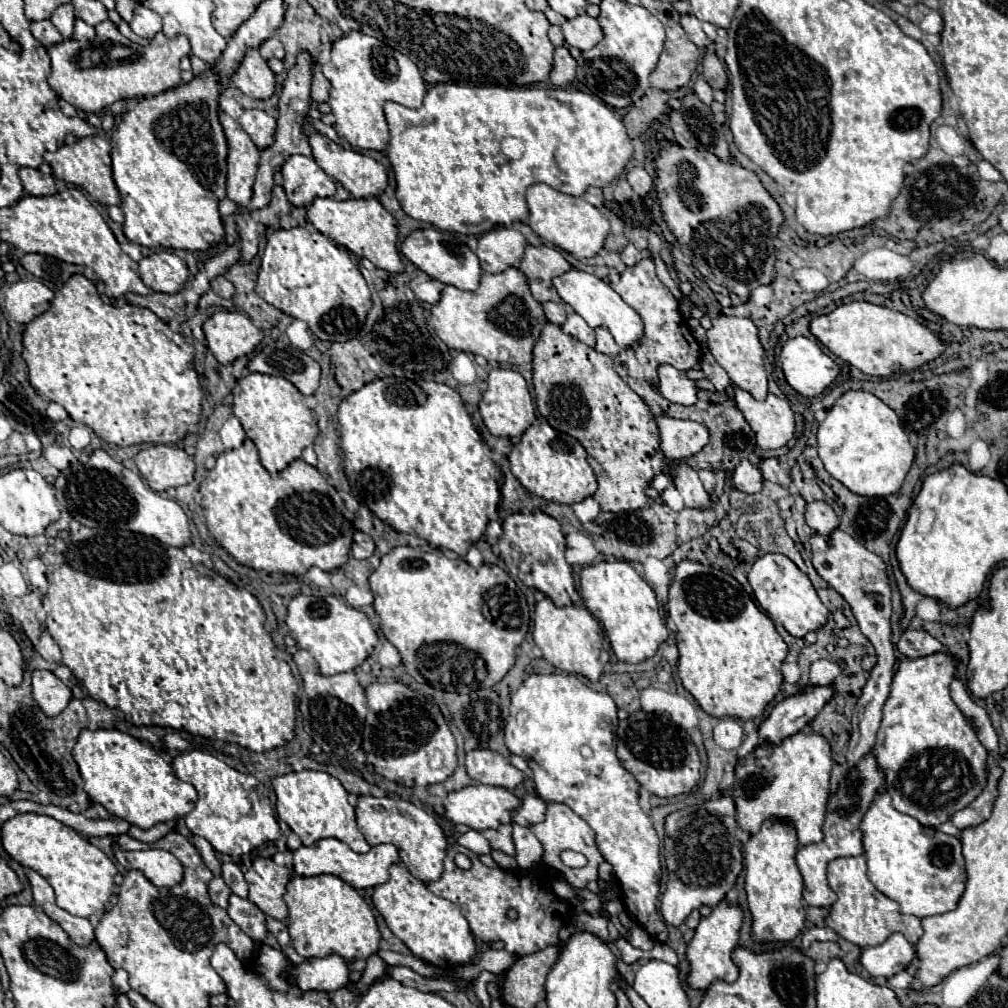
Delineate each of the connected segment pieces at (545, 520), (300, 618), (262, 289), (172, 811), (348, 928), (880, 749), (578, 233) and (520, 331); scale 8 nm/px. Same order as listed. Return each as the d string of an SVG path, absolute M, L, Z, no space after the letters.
M529 512L529 514L511 514L503 520L503 536L492 547L493 552L499 556L507 570L517 576L525 586L541 590L549 596L557 606L567 604L581 604L581 597L575 589L574 579L571 576L571 566L565 562L565 536L561 526L555 518L543 512Z
M295 596L289 604L287 626L297 646L315 658L321 674L325 676L355 670L377 644L377 634L369 624L369 618L361 610L355 610L341 602L337 596Z
M305 226L275 230L261 256L255 292L285 314L309 324L319 340L347 342L355 338L371 308L371 294L349 250Z
M83 730L73 748L73 758L89 798L103 804L111 816L119 816L129 824L151 828L159 822L183 818L195 808L195 786L179 780L159 752L129 734L119 730Z
M293 876L287 884L285 902L289 906L289 936L291 944L303 958L323 958L329 954L339 954L343 960L367 960L377 952L381 934L377 930L375 916L367 902L357 894L353 886L337 876Z
M931 654L925 658L903 658L893 674L891 694L883 704L883 718L877 732L873 754L885 776L885 788L893 798L893 808L915 816L923 826L935 828L947 822L957 810L963 810L987 784L987 750L977 740L973 728L959 712L949 696L949 684L955 672L955 662L947 654Z
M533 184L527 188L527 206L531 214L529 226L533 232L557 248L581 258L593 258L603 248L605 236L609 232L609 220L583 198L567 196L547 184Z
M507 268L499 274L483 274L479 288L473 292L459 290L455 286L445 286L441 292L441 300L433 304L429 320L427 320L435 334L453 350L463 350L471 354L481 354L489 362L501 362L501 364L531 364L531 348L537 342L547 318L543 314L541 304L531 296L525 274L517 268Z

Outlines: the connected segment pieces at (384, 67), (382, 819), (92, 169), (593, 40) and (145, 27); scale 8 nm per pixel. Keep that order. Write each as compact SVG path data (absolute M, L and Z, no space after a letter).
M357 30L333 44L331 62L323 64L321 72L331 82L327 104L335 116L335 130L343 140L359 150L383 152L389 146L389 128L383 114L383 104L387 100L399 102L407 108L421 108L427 92L417 66L407 56Z
M359 796L357 798L357 826L363 832L369 846L377 844L395 844L399 850L401 862L407 866L407 870L419 878L421 882L433 882L439 880L443 872L443 858L445 858L445 836L441 826L433 816L429 816L425 810L417 808L415 804L407 800L395 800L395 798L375 798L375 796Z
M95 134L95 136L79 138L73 144L65 144L57 152L45 152L43 156L45 156L45 162L49 162L49 166L53 168L55 178L75 184L77 188L83 188L95 202L99 202L103 206L111 206L111 204L119 204L121 200L119 200L119 192L117 192L117 186L111 176L109 150L111 150L109 142L105 138L101 138L99 134Z
M587 14L577 16L573 20L565 20L561 30L565 36L565 44L579 50L591 50L603 38L603 32L597 20Z
M137 6L133 12L133 20L129 23L131 30L147 40L153 40L157 32L161 32L161 16L151 12L145 6Z

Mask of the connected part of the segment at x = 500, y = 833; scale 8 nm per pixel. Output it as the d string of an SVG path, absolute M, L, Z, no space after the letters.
M503 824L497 830L485 830L481 834L489 840L491 848L501 850L501 852L511 854L511 856L515 854L515 846L513 846L513 840L511 840L511 824Z

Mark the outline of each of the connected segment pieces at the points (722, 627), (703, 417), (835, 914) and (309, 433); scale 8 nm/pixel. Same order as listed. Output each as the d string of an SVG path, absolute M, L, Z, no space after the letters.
M683 560L677 564L675 578L669 586L667 612L677 626L675 636L679 648L679 678L683 688L693 694L701 710L715 718L731 716L739 720L753 720L761 716L765 706L781 690L783 676L779 668L787 656L787 644L775 630L769 616L755 606L743 586L731 574L725 574L719 568L705 566L695 560Z
M629 378L627 384L645 400L645 404L651 408L653 416L671 416L677 420L695 420L695 422L701 422L709 430L709 444L701 452L697 452L695 456L689 456L685 460L693 470L733 472L733 468L739 464L741 456L749 454L751 450L757 448L755 432L751 432L751 426L747 424L747 420L743 420L743 412L739 412L739 408L735 408L733 384L729 384L727 392L699 390L697 392L697 404L693 404L693 406L681 406L681 404L673 404L673 402L665 400L655 388L651 388L651 384L647 384L647 380Z
M865 856L855 858L835 858L829 864L827 880L831 890L837 894L837 902L831 906L829 916L825 918L825 924L835 930L841 938L857 944L859 948L867 946L879 946L883 944L891 934L899 932L903 934L911 944L915 944L923 936L921 920L917 916L899 914L899 904L891 898L883 896L867 878L867 866Z
M251 372L237 380L233 398L233 414L239 418L243 430L257 446L261 464L269 474L285 470L293 460L301 456L303 448L313 444L315 436L319 434L313 410L303 404L303 394L281 376Z

